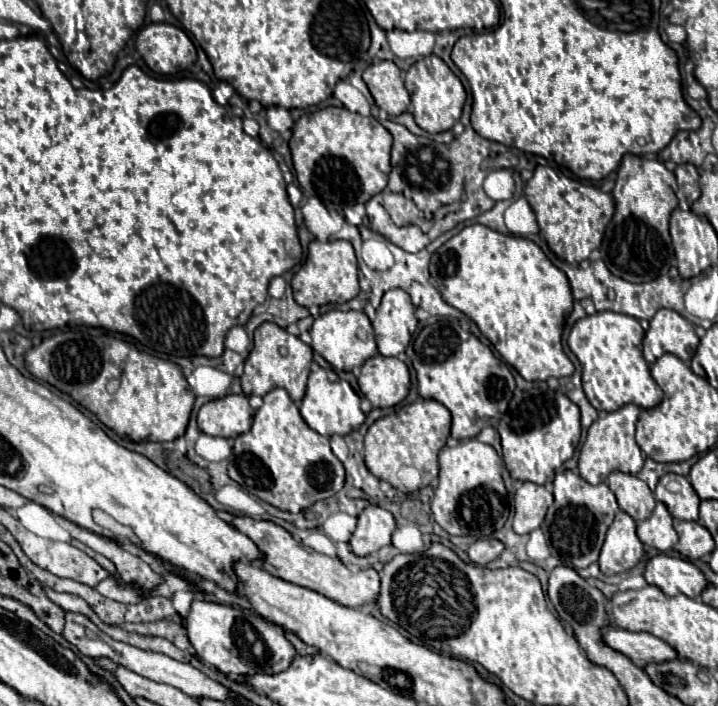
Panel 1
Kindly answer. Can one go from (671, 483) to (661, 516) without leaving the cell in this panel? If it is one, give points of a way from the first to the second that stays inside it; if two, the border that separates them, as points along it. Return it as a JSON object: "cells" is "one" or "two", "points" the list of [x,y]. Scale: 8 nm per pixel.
{"cells":"two","points":[[657,502],[663,502],[666,505],[666,508],[668,508],[668,512],[670,512],[670,514],[673,516],[673,519]]}

